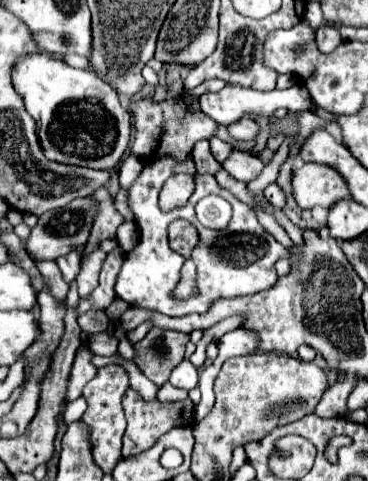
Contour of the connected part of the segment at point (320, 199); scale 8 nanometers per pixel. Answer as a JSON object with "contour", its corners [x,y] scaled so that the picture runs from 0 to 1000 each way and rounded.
{"contour":[[[823,339],[796,356],[796,397],[813,430],[899,435],[927,414],[954,414],[938,372],[894,343]]]}

